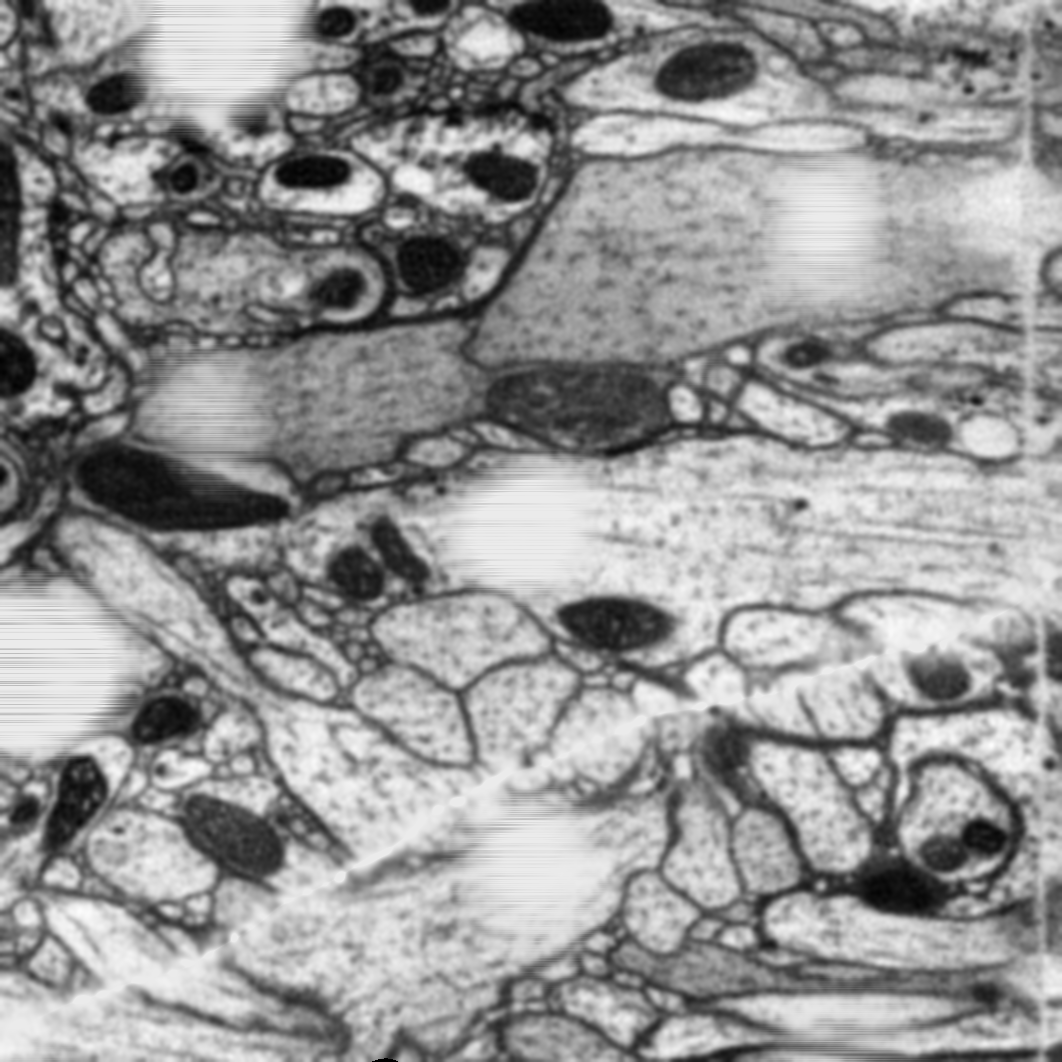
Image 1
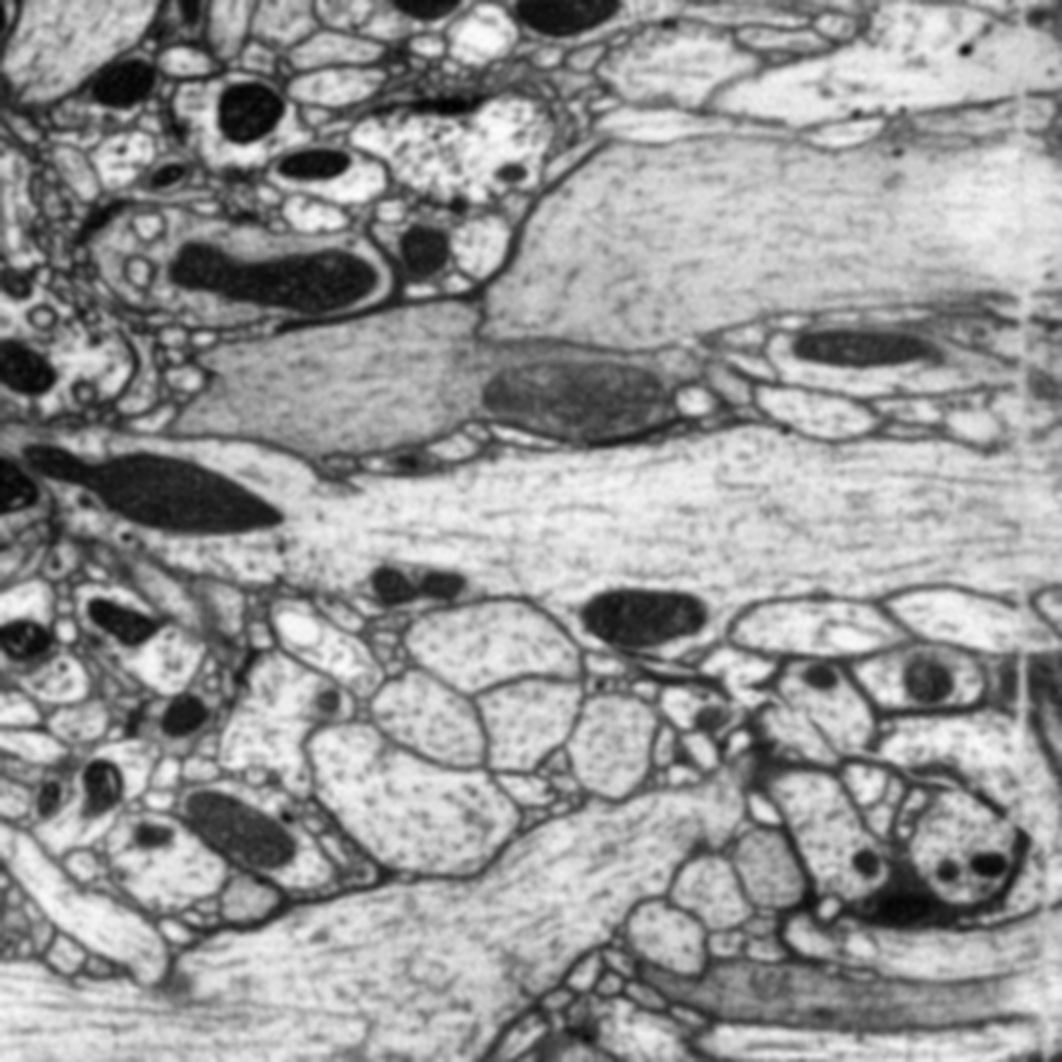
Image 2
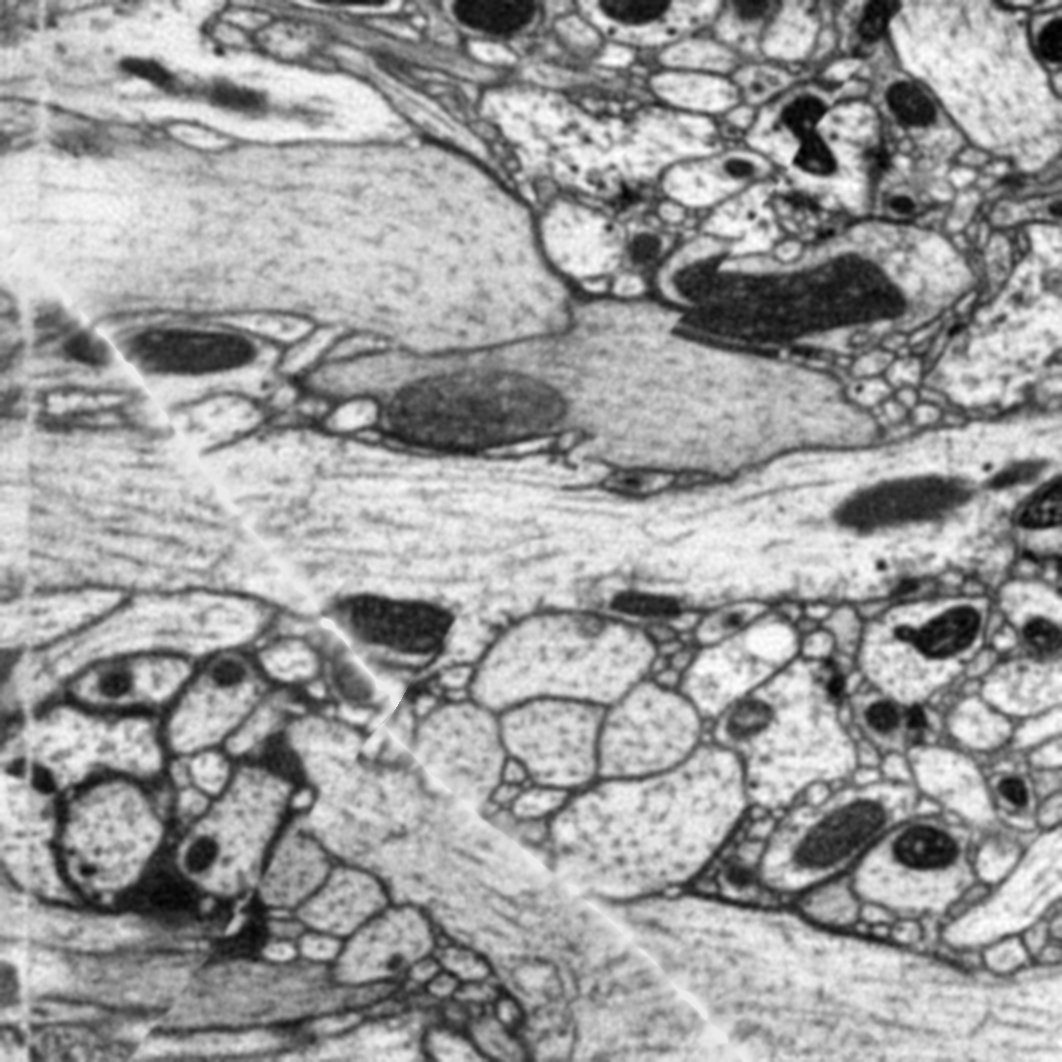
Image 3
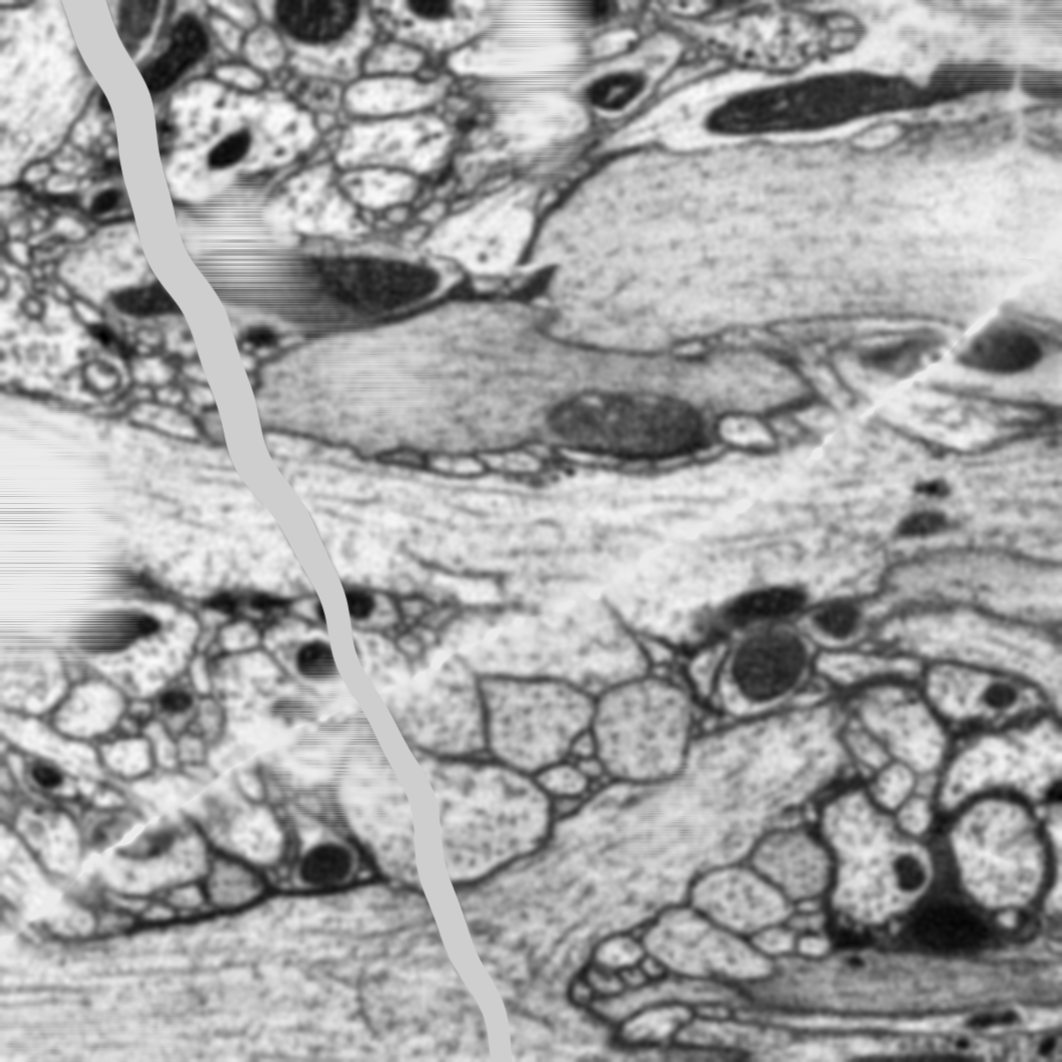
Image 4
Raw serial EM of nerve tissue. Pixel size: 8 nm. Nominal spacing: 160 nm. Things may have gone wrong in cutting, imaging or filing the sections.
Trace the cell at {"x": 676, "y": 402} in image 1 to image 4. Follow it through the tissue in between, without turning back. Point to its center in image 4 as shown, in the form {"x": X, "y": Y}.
{"x": 744, "y": 432}

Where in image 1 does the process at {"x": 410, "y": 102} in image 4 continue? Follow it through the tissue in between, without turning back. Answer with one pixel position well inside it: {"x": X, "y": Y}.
{"x": 329, "y": 95}

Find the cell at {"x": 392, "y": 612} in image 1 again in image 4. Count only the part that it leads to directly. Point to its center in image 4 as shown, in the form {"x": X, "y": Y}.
{"x": 561, "y": 635}

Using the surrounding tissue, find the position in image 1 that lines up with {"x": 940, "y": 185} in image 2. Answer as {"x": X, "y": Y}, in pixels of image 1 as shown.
{"x": 945, "y": 195}

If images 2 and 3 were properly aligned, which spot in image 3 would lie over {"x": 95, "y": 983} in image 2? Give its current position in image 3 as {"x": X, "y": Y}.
{"x": 977, "y": 992}

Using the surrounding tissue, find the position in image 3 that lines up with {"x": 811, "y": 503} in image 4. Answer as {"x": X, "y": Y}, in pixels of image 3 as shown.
{"x": 299, "y": 511}

